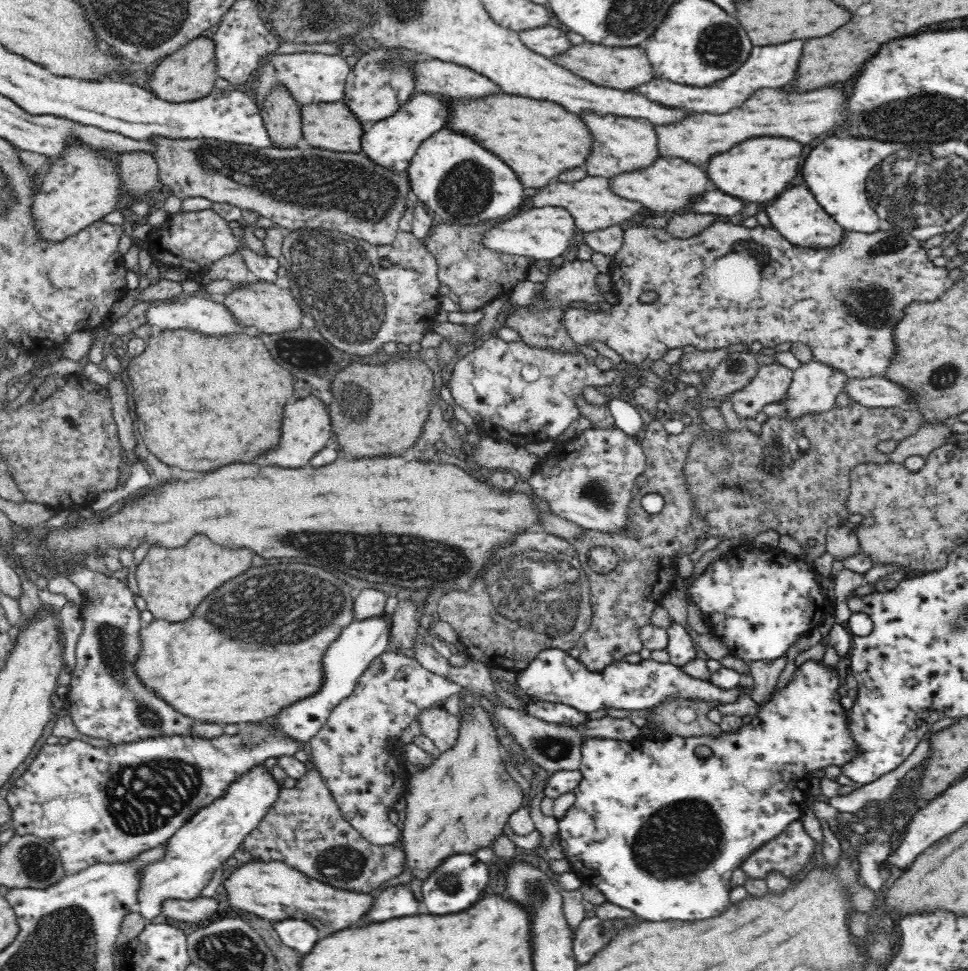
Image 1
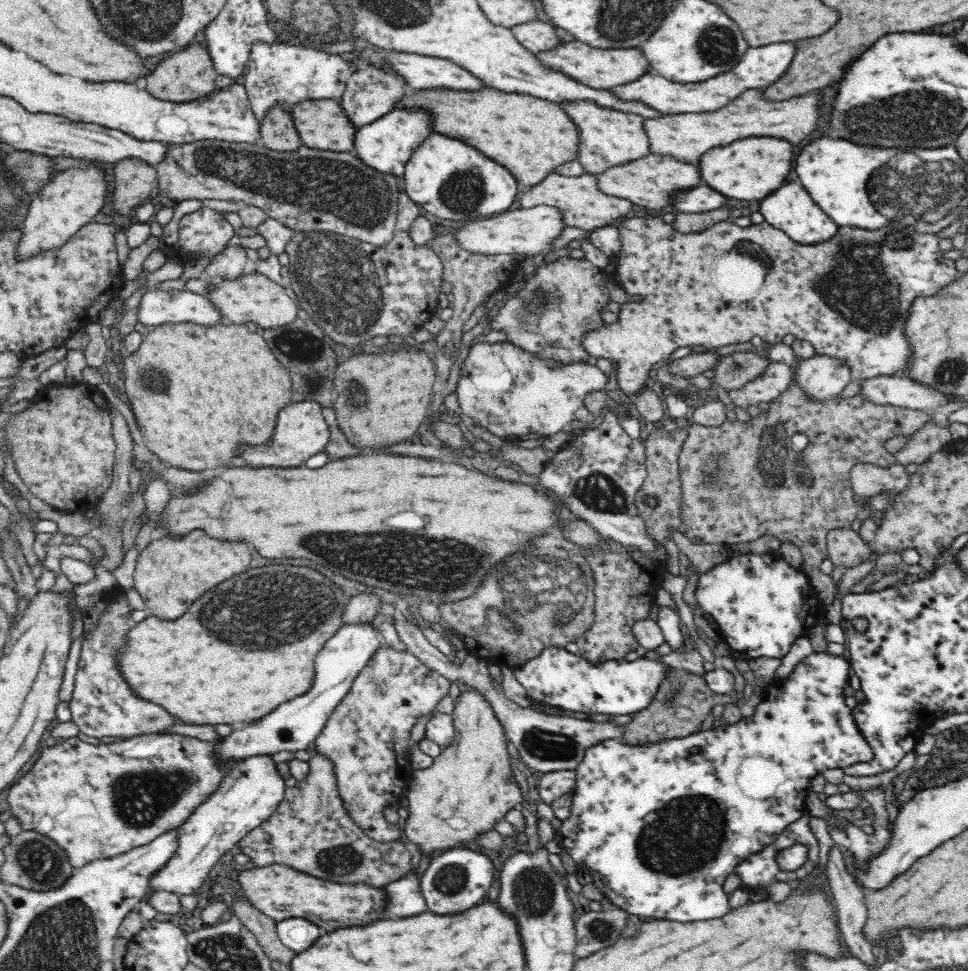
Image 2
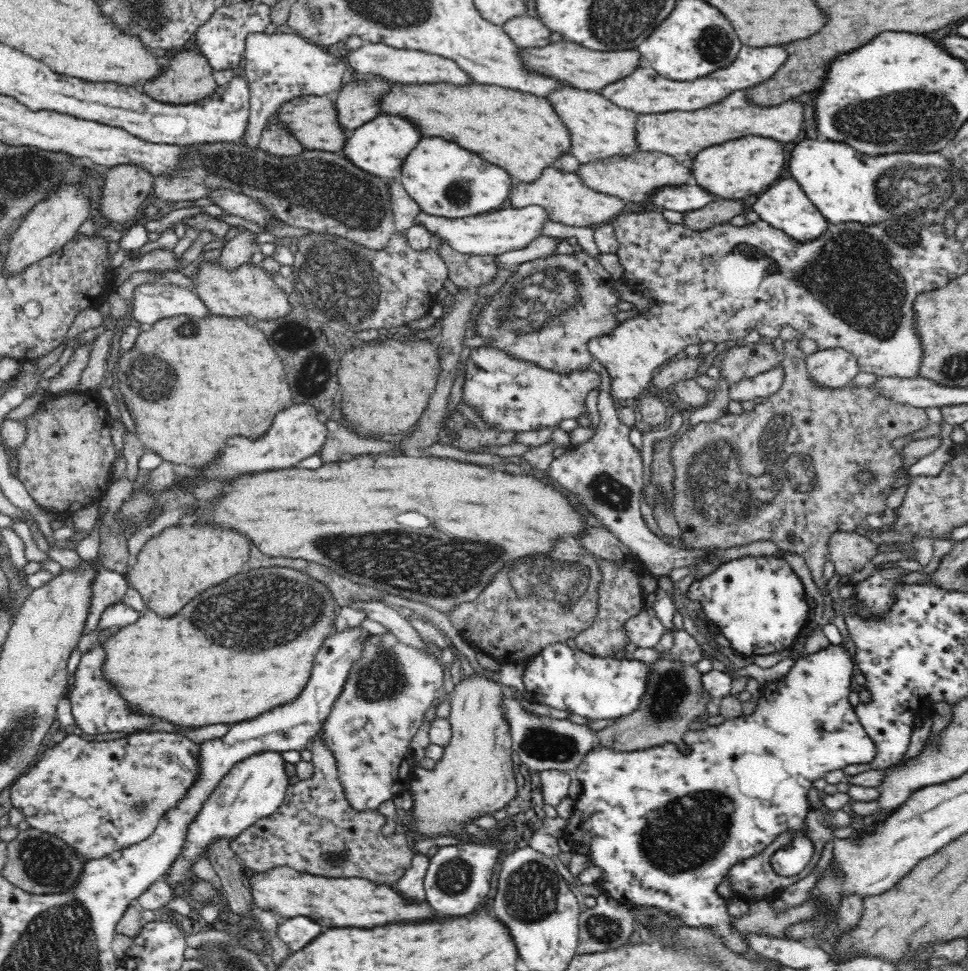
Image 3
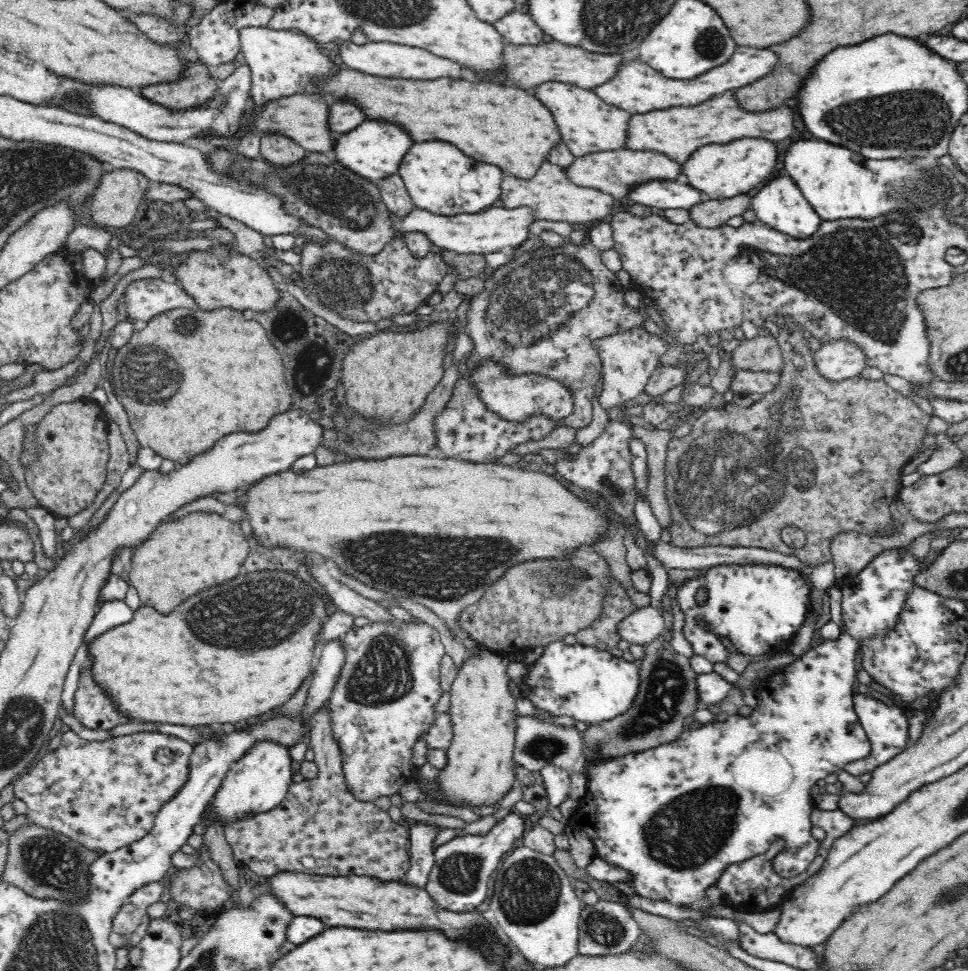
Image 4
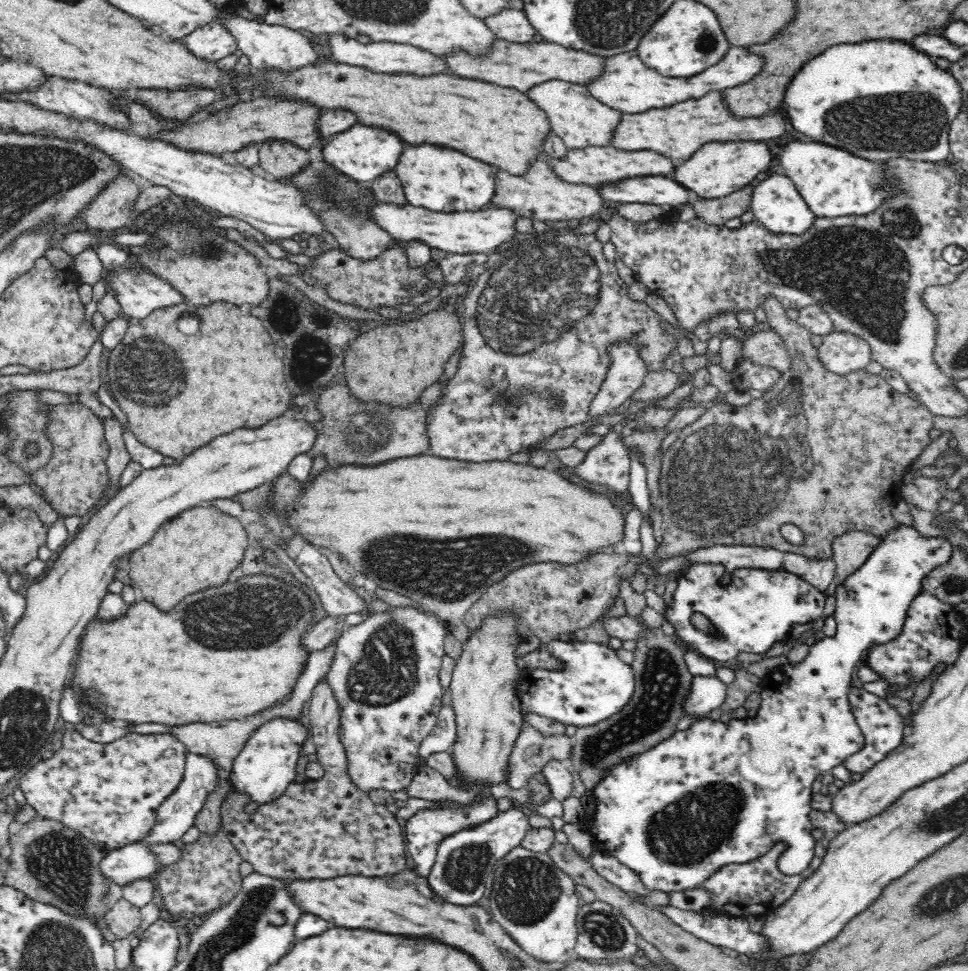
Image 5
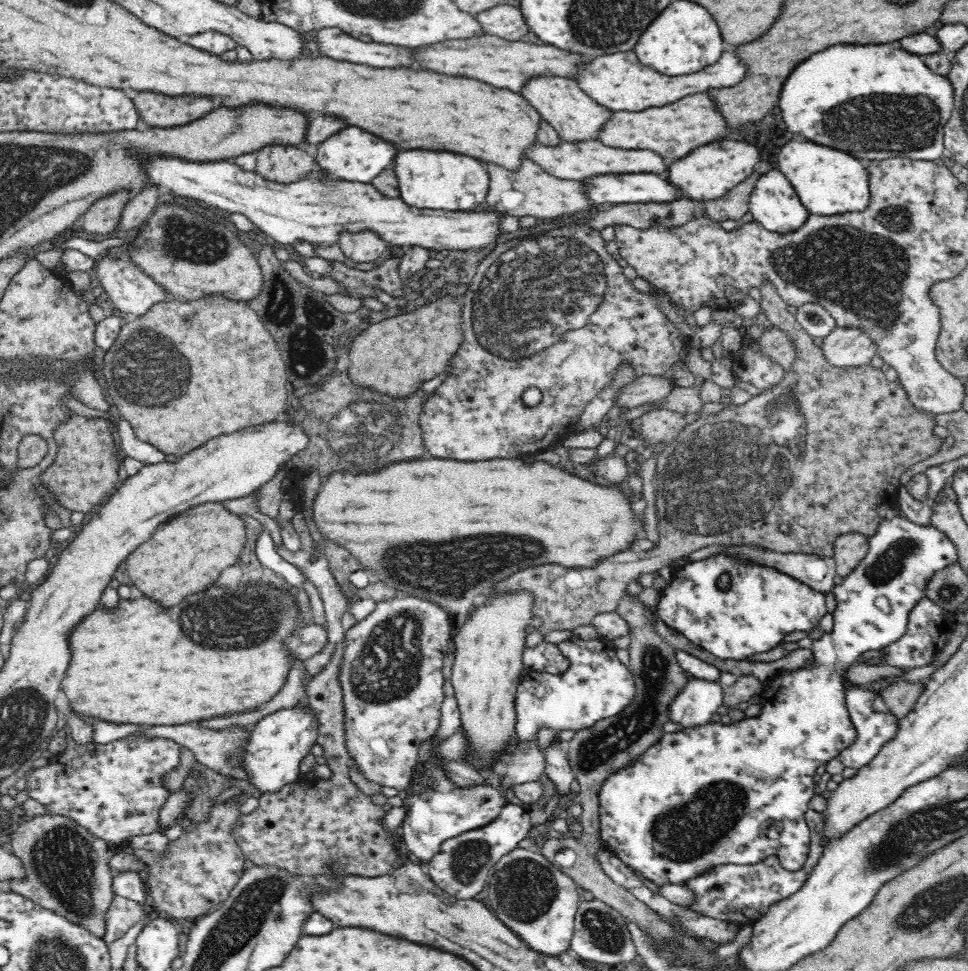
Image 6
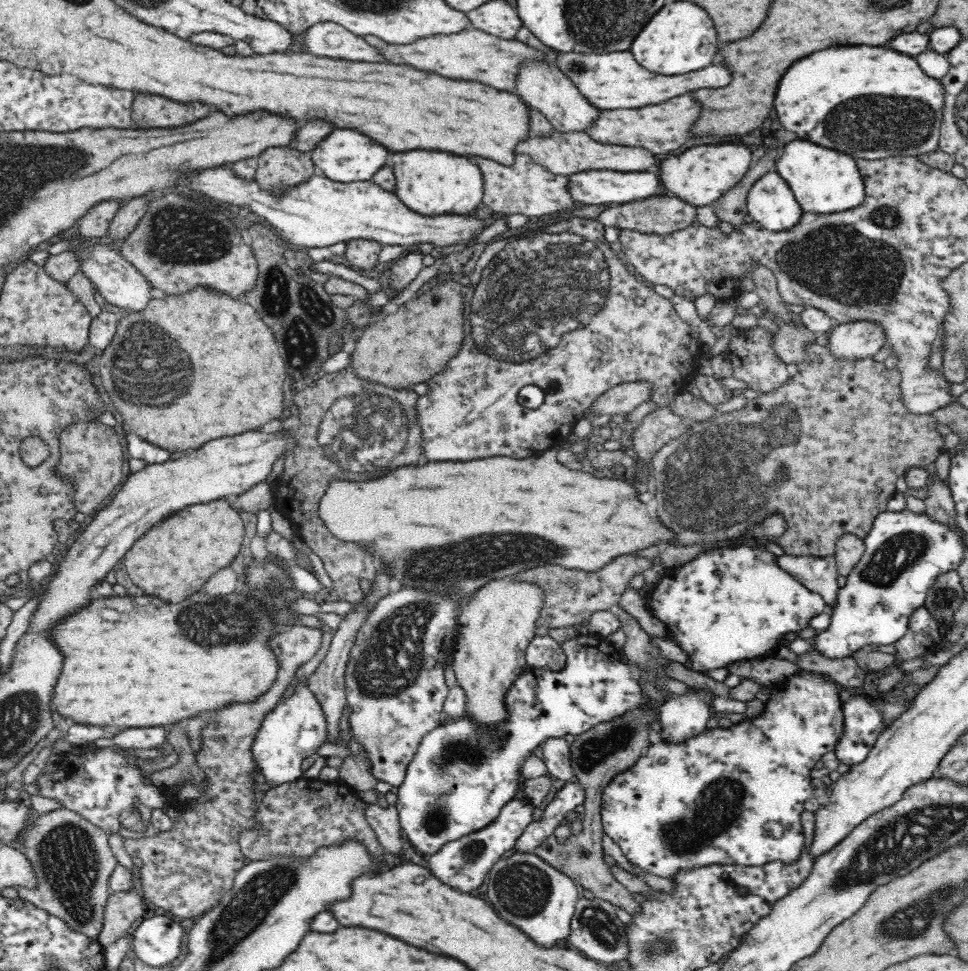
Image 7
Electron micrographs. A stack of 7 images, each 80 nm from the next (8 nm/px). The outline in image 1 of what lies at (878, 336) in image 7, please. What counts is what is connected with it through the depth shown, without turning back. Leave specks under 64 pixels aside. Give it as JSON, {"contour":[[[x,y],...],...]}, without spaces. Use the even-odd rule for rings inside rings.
{"contour":[[[815,360],[808,363],[802,363],[793,374],[792,382],[784,398],[766,404],[762,411],[770,418],[781,416],[784,419],[796,420],[803,415],[825,413],[833,408],[838,394],[843,392],[843,387],[847,384],[849,378],[843,371],[829,367],[825,363],[819,363]]]}

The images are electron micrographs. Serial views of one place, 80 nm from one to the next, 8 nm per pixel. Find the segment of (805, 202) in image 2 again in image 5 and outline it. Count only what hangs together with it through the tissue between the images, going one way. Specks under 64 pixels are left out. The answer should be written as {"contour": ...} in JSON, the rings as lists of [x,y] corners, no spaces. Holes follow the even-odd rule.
{"contour":[[[770,174],[766,180],[762,180],[752,194],[752,214],[755,221],[759,221],[766,229],[780,234],[802,234],[816,216],[808,210],[804,200],[800,198],[798,190],[794,188],[792,180],[782,174]]]}

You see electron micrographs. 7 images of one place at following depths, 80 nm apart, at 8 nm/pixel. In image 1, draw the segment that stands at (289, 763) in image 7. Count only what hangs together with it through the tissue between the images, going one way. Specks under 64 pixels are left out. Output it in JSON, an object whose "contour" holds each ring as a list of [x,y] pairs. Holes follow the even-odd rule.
{"contour":[[[264,766],[250,768],[229,784],[228,791],[208,806],[201,807],[187,823],[166,841],[164,856],[148,862],[138,880],[138,912],[149,922],[160,916],[163,902],[172,899],[192,901],[212,880],[216,869],[241,852],[248,834],[255,830],[278,798],[278,786]]]}

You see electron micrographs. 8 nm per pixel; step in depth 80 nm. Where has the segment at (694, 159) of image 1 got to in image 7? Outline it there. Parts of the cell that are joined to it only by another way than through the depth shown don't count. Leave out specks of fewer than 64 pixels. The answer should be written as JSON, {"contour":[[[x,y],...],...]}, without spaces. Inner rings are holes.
{"contour":[[[690,94],[670,98],[656,106],[642,106],[638,109],[600,110],[600,114],[583,128],[584,133],[596,142],[620,146],[641,147],[650,152],[672,152],[686,142],[686,130],[696,120],[700,106],[690,98]]]}

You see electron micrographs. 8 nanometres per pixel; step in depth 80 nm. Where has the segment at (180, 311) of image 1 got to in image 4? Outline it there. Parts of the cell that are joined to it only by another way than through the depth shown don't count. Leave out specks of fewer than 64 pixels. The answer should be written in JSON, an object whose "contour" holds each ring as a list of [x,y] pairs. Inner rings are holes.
{"contour":[[[142,278],[127,285],[123,293],[127,316],[147,321],[161,312],[176,307],[197,308],[176,282],[160,278]]]}

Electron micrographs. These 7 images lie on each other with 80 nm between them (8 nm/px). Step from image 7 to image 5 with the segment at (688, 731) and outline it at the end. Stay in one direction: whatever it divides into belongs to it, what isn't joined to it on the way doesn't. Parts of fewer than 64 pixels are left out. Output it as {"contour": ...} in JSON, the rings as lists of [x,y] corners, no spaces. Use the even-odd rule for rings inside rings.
{"contour":[[[696,675],[691,681],[690,692],[681,702],[681,712],[694,720],[708,719],[712,710],[724,704],[727,685],[714,675]]]}

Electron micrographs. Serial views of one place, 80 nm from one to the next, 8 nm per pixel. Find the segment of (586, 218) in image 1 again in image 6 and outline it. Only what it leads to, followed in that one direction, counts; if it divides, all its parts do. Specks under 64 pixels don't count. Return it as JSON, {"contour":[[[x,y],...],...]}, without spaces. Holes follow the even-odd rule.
{"contour":[[[528,157],[520,158],[520,166],[516,170],[496,166],[494,162],[484,162],[484,166],[489,178],[485,208],[494,212],[520,218],[533,216],[536,219],[556,219],[576,213],[587,215],[595,207],[581,193],[580,181],[556,178]]]}

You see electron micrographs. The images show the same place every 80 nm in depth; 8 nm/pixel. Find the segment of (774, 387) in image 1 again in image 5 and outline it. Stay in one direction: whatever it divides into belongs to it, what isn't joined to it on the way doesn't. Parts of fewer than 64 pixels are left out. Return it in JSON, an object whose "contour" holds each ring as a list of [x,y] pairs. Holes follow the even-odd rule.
{"contour":[[[742,359],[734,370],[734,384],[736,390],[746,390],[747,388],[754,388],[764,392],[781,377],[778,369],[768,366],[760,365],[752,362],[750,359]]]}

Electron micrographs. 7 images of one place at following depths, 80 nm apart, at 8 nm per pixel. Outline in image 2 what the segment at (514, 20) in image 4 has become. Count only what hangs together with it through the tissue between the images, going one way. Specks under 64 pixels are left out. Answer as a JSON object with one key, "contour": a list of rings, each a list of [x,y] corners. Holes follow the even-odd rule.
{"contour":[[[540,19],[516,23],[509,29],[513,37],[532,53],[551,49],[565,38],[552,25],[548,25]]]}

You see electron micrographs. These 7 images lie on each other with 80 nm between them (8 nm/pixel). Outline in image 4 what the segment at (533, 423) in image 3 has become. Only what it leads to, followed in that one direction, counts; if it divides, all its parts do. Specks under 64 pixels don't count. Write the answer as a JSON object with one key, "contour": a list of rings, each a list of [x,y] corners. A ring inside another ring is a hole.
{"contour":[[[488,362],[482,368],[478,368],[472,376],[472,381],[476,383],[478,395],[482,397],[486,407],[498,413],[502,418],[521,421],[526,415],[544,413],[552,419],[559,419],[568,416],[574,408],[570,393],[558,382],[545,376],[535,376],[535,374],[526,374],[526,376],[522,374],[522,376],[510,378],[495,362],[492,364]]]}

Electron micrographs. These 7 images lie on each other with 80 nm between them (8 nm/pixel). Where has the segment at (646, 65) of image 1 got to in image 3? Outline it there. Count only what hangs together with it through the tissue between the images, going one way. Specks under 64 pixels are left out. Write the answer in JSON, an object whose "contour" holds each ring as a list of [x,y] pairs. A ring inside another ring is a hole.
{"contour":[[[554,39],[546,46],[541,47],[517,47],[517,57],[524,72],[532,77],[548,78],[554,81],[571,85],[580,90],[599,92],[630,74],[636,64],[638,64],[638,54],[636,52],[600,52],[598,50],[588,50],[582,45],[574,45]]]}

